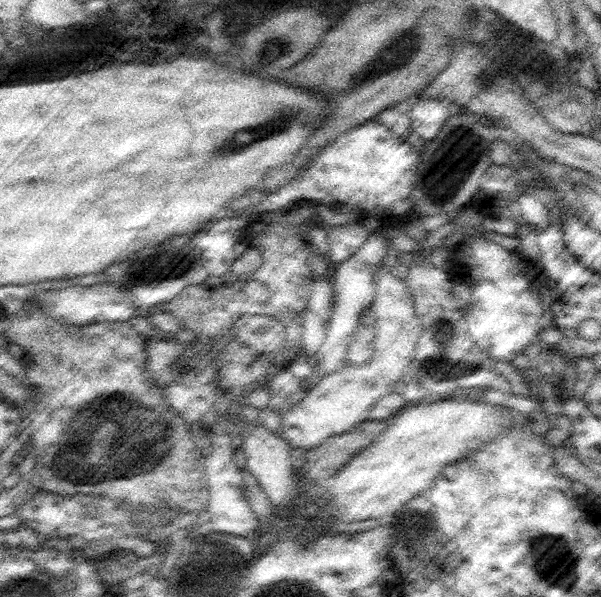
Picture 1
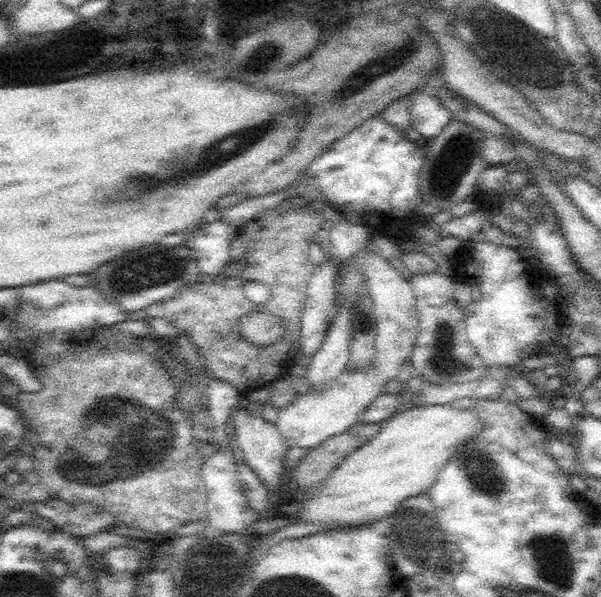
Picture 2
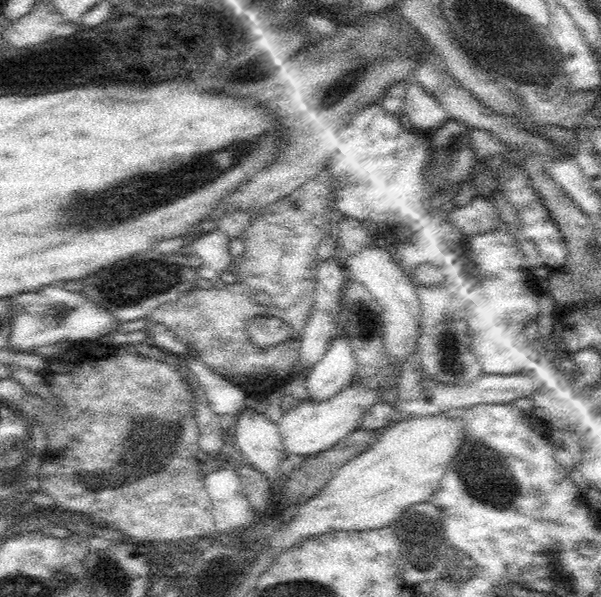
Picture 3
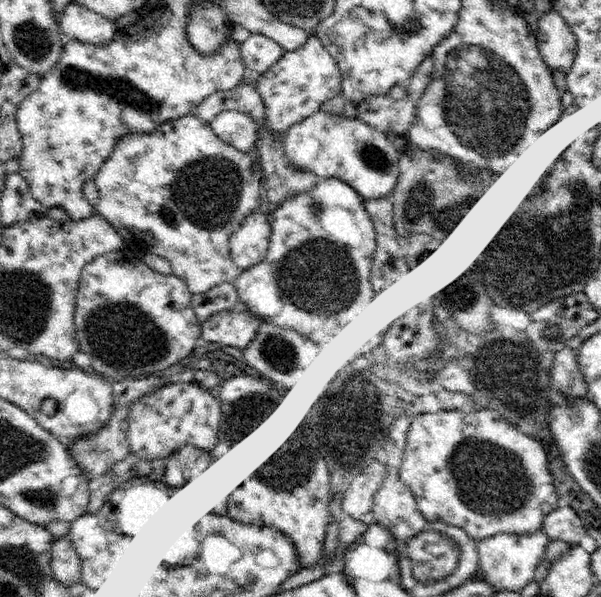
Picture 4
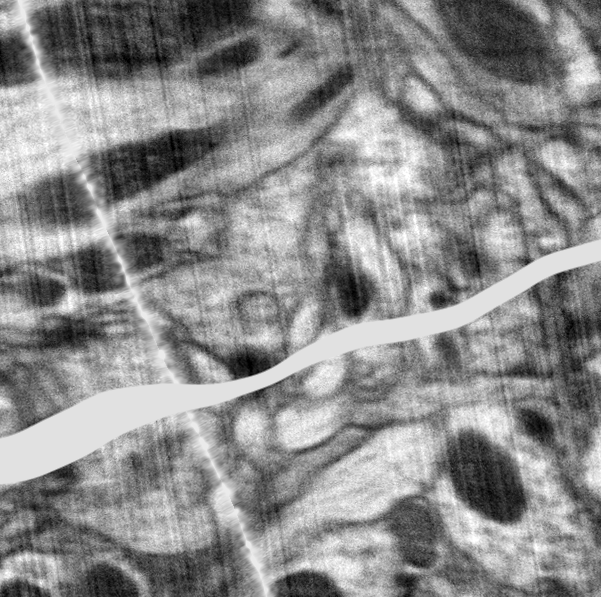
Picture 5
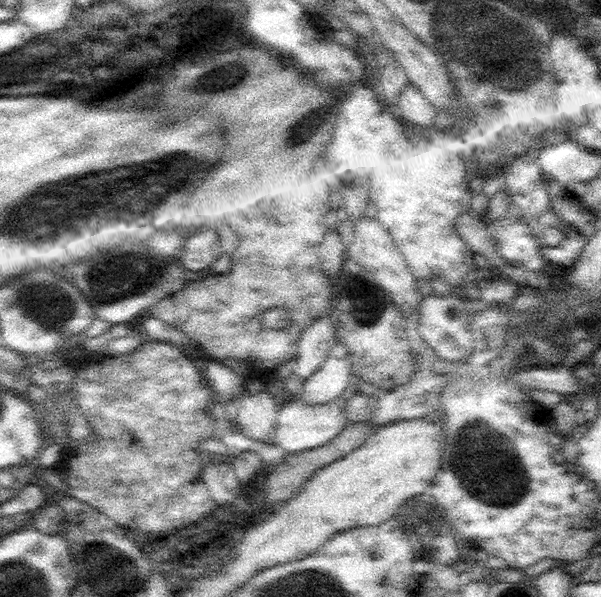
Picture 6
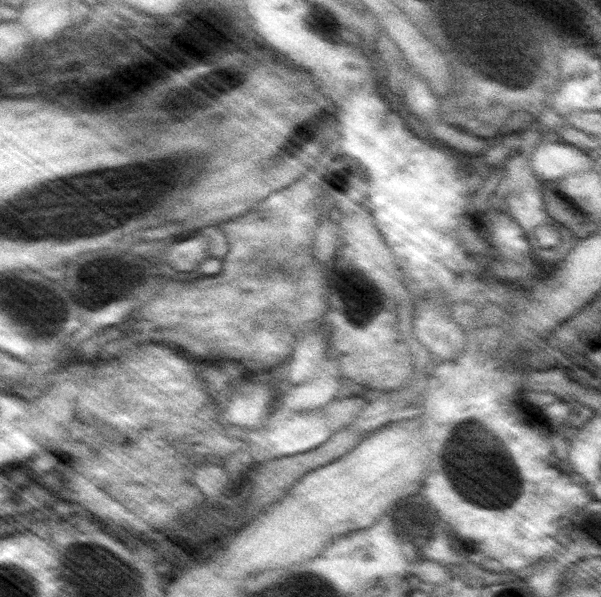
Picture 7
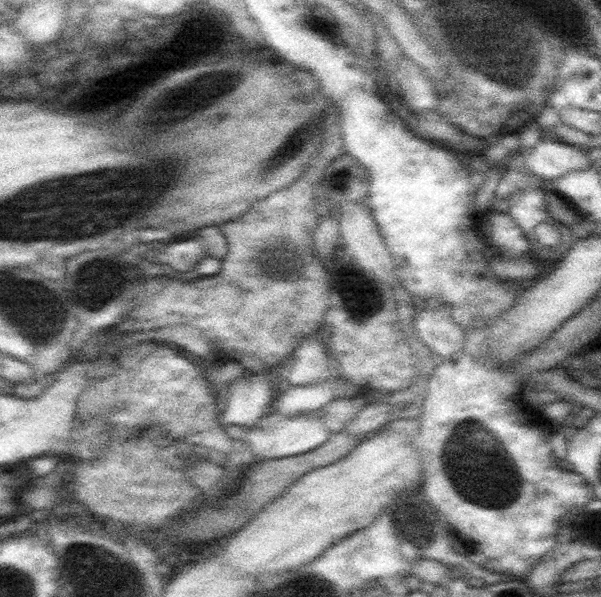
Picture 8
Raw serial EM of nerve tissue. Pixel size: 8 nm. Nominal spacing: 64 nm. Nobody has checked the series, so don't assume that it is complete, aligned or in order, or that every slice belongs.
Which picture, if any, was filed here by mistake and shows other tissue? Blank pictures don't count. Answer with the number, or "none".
4

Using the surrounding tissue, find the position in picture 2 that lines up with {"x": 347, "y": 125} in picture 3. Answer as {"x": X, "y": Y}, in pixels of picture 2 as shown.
{"x": 353, "y": 130}

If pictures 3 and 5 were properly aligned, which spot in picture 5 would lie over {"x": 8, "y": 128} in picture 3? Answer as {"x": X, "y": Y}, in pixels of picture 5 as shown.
{"x": 0, "y": 112}

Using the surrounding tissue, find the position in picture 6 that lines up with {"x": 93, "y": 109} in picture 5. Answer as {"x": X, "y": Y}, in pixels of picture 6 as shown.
{"x": 93, "y": 130}

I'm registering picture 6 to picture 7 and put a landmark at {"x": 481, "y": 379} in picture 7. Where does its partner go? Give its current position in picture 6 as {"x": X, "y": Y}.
{"x": 488, "y": 377}

